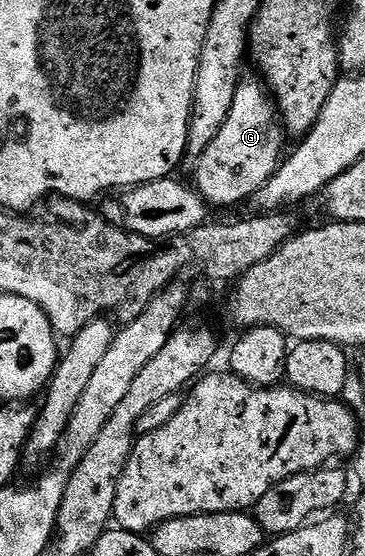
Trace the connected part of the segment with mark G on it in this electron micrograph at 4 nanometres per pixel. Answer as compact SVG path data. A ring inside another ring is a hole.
M242 80L237 85L235 104L231 104L227 124L219 128L219 136L211 140L211 148L205 153L205 171L198 176L195 186L210 207L248 203L253 194L273 178L283 161L287 134L279 121L276 101L270 91L260 81L257 82Z

